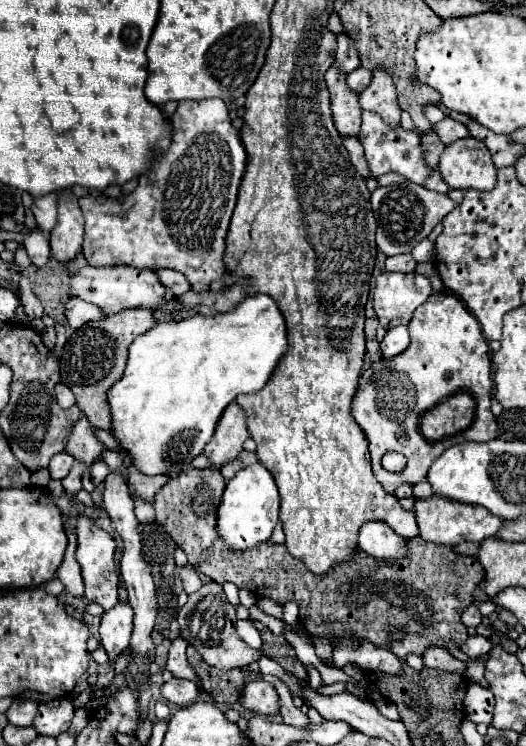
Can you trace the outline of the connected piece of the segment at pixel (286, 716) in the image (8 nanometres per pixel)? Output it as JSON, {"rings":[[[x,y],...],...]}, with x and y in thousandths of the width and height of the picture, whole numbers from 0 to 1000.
{"rings":[[[506,906],[502,912],[510,912],[513,917],[521,917],[521,922],[529,925],[532,936],[536,936],[536,946],[532,946],[532,960],[540,965],[540,971],[551,971],[551,973],[563,973],[563,976],[589,976],[589,962],[555,944],[555,928],[548,925],[548,920],[540,914],[532,914],[529,909],[521,906]]]}

